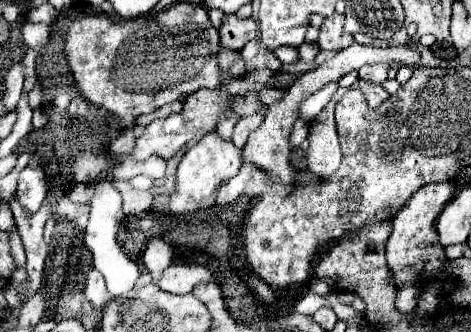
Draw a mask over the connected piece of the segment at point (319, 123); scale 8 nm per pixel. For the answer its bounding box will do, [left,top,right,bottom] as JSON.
[305,89,347,179]

